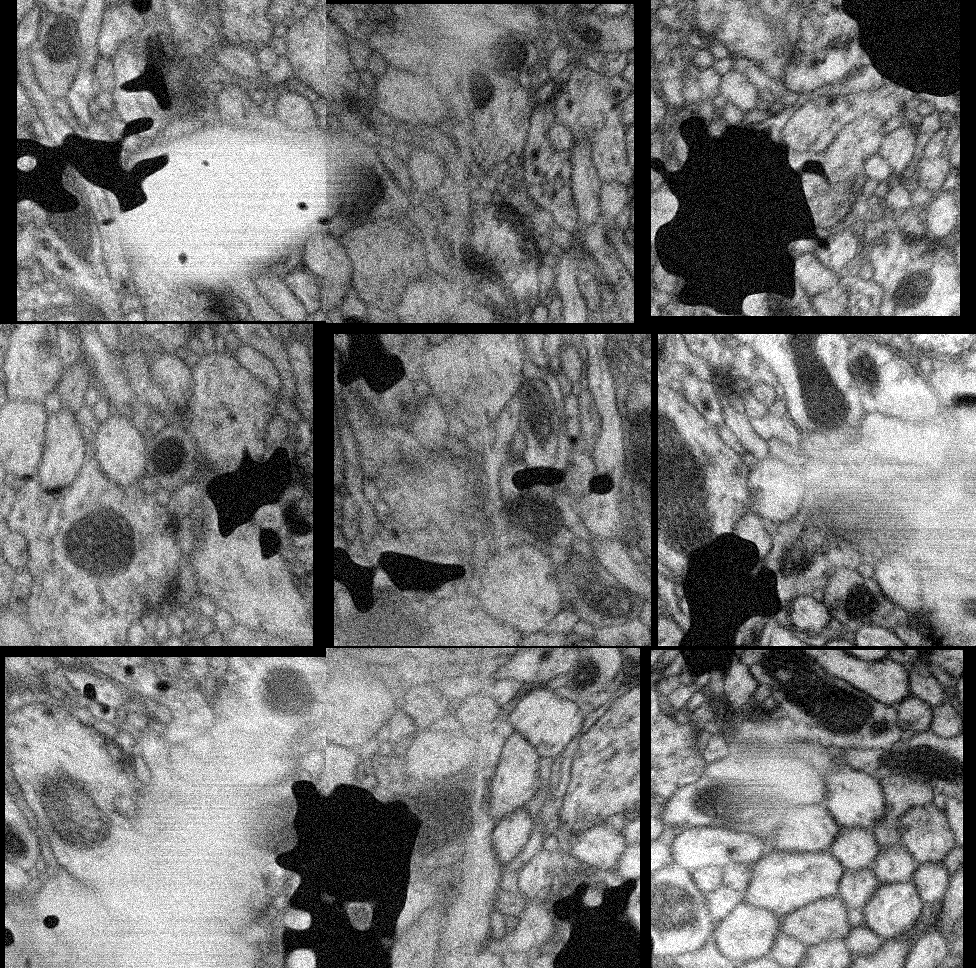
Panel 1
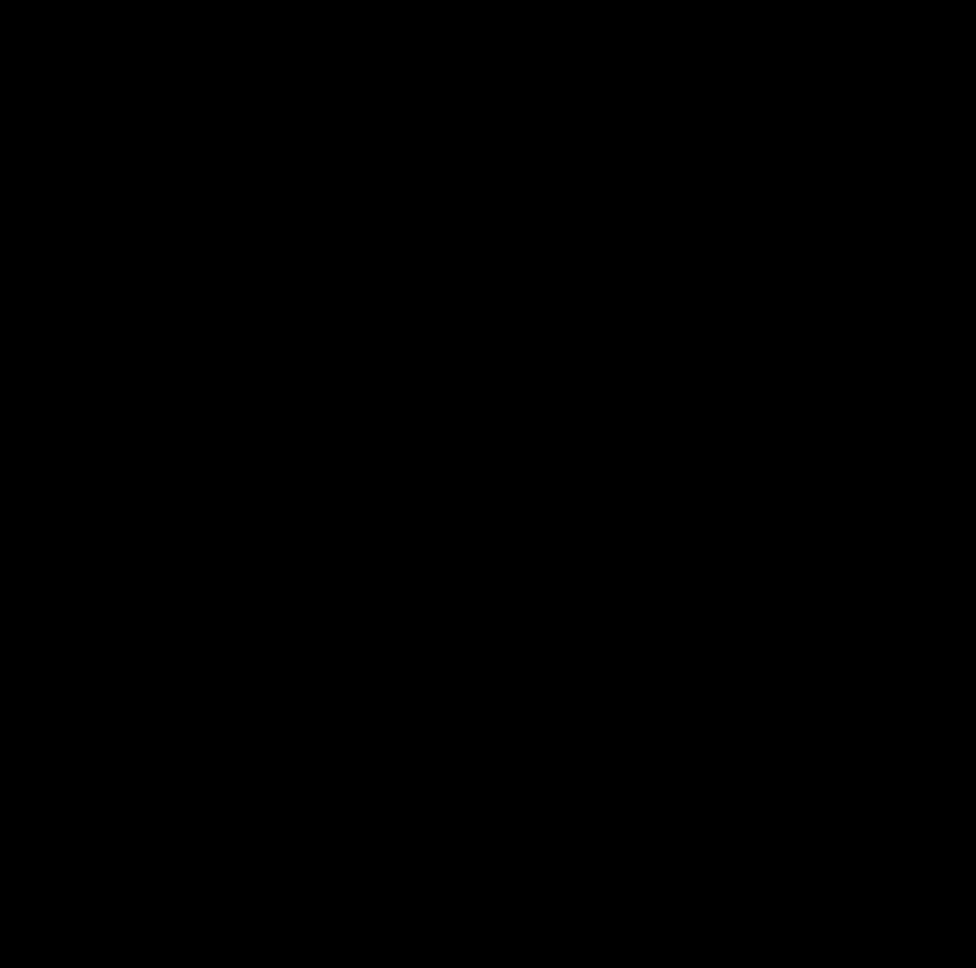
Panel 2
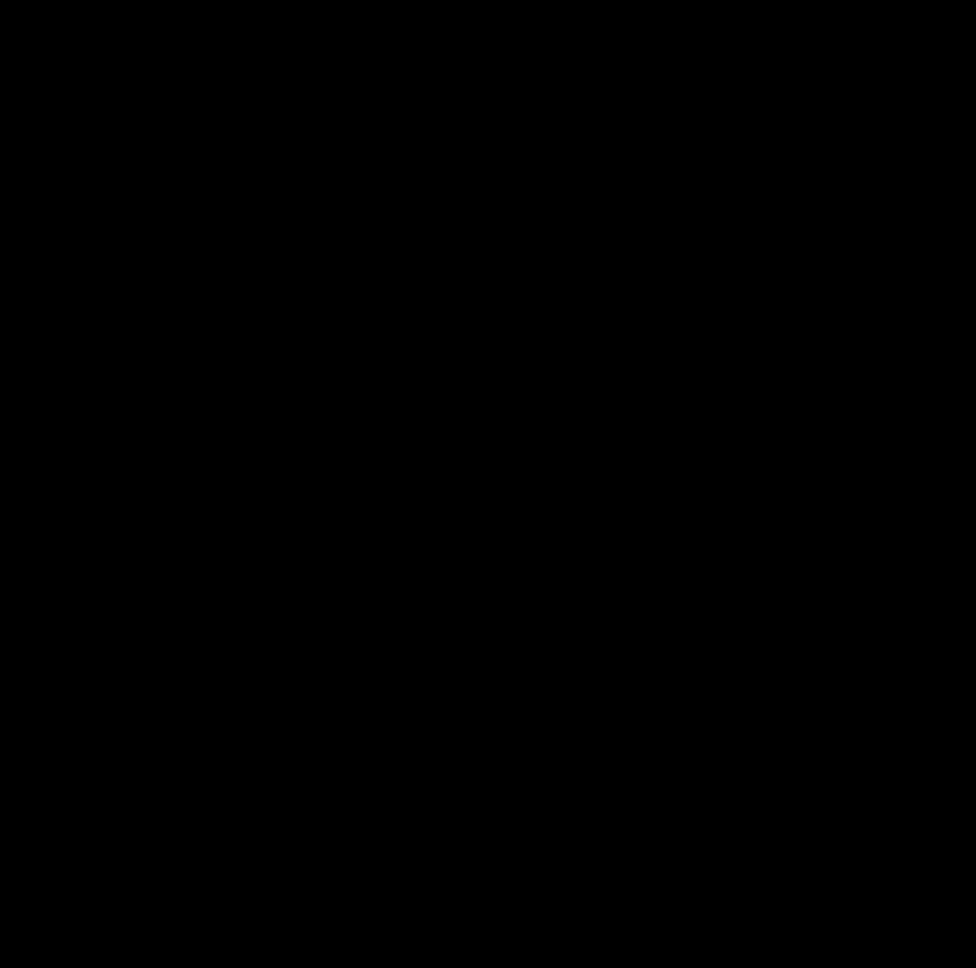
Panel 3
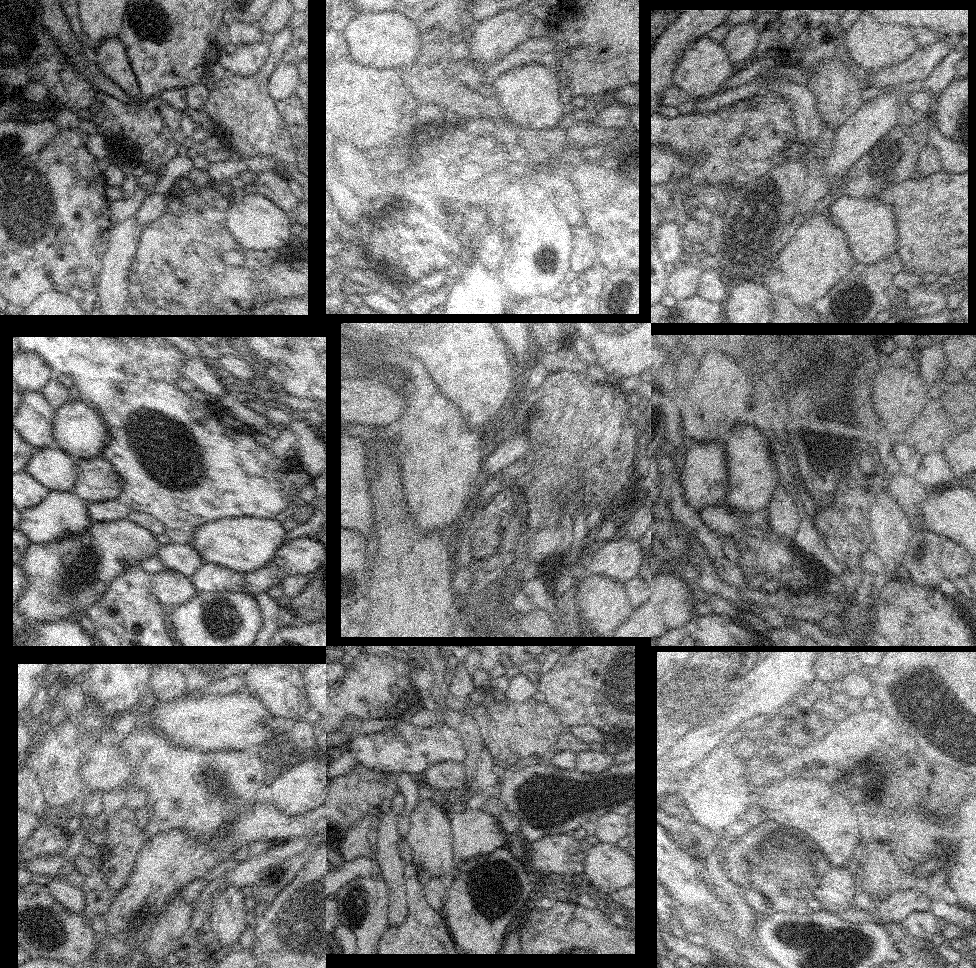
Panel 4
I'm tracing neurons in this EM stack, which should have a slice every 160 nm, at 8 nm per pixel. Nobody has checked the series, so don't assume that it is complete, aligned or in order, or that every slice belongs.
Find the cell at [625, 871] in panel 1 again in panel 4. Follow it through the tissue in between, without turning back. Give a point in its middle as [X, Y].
[29, 374]

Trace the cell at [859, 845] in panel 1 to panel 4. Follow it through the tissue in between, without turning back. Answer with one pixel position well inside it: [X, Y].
[20, 490]

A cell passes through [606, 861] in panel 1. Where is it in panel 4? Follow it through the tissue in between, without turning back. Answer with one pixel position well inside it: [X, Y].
[652, 607]

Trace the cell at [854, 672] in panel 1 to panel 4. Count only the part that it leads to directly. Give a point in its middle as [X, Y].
[239, 545]

